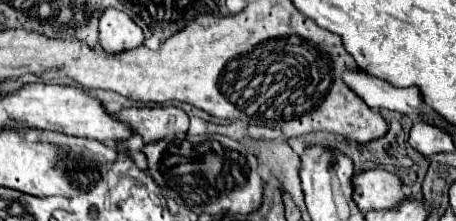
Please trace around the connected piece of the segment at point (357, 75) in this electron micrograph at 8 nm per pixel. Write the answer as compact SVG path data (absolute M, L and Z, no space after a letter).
M345 70L343 74L343 82L373 110L379 108L387 108L387 110L395 110L407 116L415 116L421 112L421 96L417 88L397 88L391 86L385 80L373 78L369 74L365 74L363 70Z

